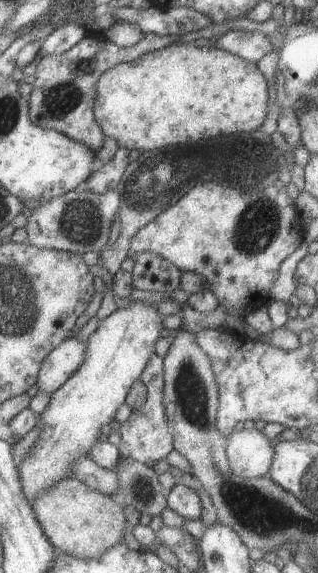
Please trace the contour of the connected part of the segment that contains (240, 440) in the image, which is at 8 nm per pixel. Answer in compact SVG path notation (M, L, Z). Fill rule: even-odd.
M258 429L234 431L227 447L233 473L245 478L259 478L271 473L277 451L270 441Z

